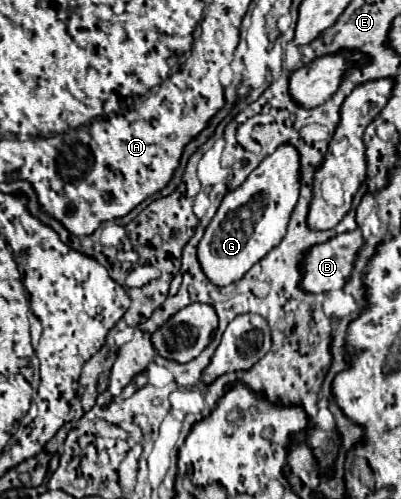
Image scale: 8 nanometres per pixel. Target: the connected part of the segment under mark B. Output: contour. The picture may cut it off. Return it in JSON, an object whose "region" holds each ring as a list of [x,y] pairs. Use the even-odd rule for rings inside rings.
{"region":[[[351,231],[351,233],[343,233],[343,235],[335,235],[325,243],[319,243],[315,247],[311,247],[309,251],[305,251],[305,259],[303,259],[303,277],[299,281],[299,289],[303,289],[305,293],[325,293],[325,291],[337,291],[343,289],[343,285],[349,279],[349,273],[353,269],[353,259],[357,255],[357,249],[361,247],[363,237],[361,231]]]}

